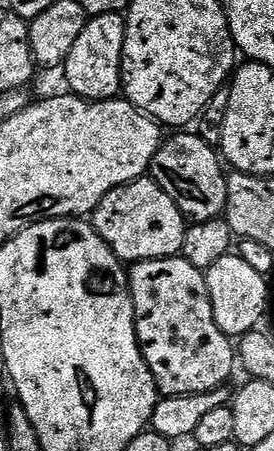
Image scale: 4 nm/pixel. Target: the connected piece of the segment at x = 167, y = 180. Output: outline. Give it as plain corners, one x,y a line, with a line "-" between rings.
197,132
175,133
178,133
175,137
167,136
156,151
154,162
150,164
149,176
172,198
176,207
180,207
183,217
191,222
221,218
226,207
228,173
219,150
204,143
204,139
200,139

